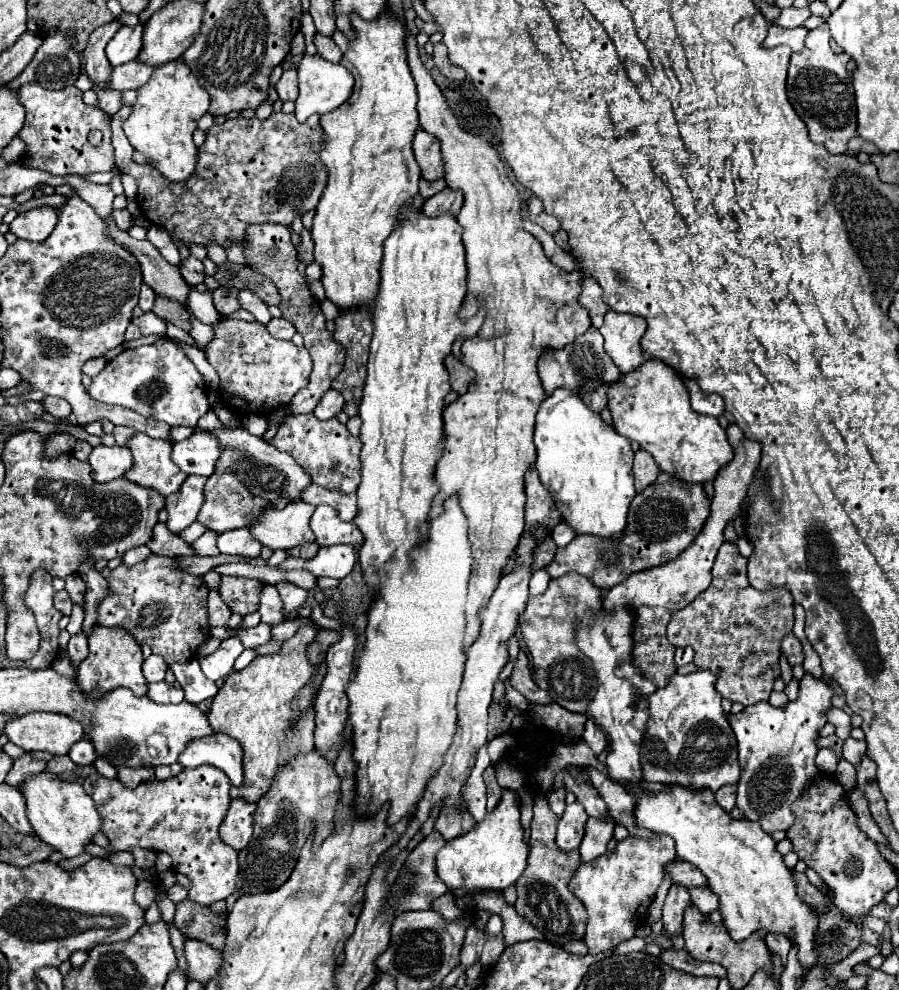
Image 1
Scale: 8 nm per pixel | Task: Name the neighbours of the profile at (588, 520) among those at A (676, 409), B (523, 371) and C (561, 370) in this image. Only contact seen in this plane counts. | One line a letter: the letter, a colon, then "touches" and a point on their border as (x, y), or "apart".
A: touches (619, 433)
B: touches (534, 428)
C: touches (567, 390)

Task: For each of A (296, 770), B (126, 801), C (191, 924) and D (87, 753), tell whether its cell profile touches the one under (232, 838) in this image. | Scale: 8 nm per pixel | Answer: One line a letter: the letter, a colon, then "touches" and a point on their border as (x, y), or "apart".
A: touches (252, 830)
B: touches (220, 826)
C: apart
D: apart

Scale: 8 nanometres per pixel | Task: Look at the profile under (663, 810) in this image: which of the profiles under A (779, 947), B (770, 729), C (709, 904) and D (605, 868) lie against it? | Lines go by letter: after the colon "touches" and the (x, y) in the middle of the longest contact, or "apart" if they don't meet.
A: touches (779, 934)
B: touches (759, 824)
C: touches (715, 894)
D: touches (672, 839)

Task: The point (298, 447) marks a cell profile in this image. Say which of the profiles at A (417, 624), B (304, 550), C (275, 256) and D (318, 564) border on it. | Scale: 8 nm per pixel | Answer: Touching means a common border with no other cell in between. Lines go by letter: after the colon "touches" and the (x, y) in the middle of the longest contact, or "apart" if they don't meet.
A: touches (359, 454)
B: apart
C: touches (302, 413)
D: apart

